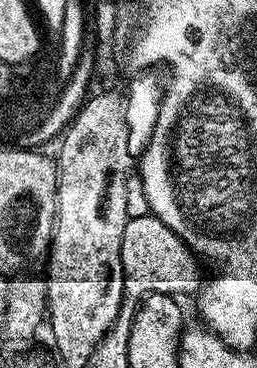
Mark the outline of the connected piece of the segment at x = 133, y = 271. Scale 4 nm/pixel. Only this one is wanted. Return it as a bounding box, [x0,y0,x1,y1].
[121,212,202,300]

